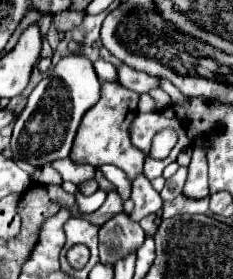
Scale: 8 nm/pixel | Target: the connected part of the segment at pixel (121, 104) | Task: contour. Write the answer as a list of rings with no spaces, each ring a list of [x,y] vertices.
[[[118,82],[102,84],[102,98],[98,100],[98,106],[88,110],[86,118],[82,118],[82,126],[78,128],[78,138],[74,138],[74,150],[70,152],[70,158],[76,164],[90,164],[96,168],[114,164],[122,168],[130,180],[136,180],[140,174],[144,174],[146,154],[142,154],[142,150],[138,150],[130,140],[130,124],[138,112],[136,106],[138,94],[134,90],[128,90]]]

